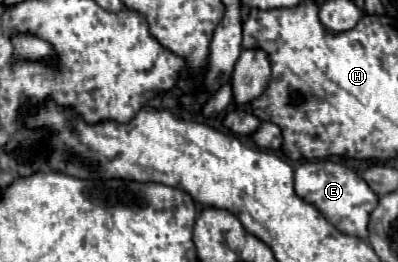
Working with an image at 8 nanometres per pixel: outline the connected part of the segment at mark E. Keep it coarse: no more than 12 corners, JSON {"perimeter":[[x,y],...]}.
{"perimeter":[[331,159],[294,171],[298,197],[340,233],[368,237],[380,197]]}

